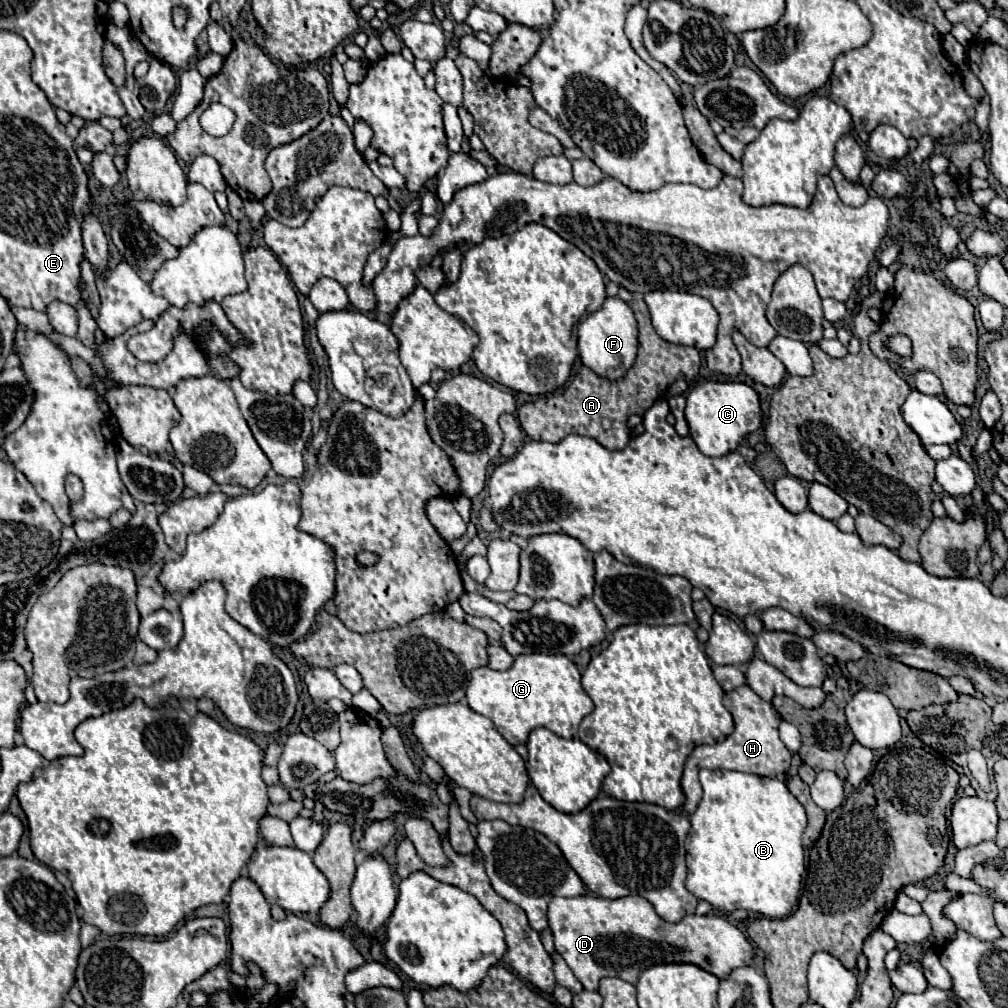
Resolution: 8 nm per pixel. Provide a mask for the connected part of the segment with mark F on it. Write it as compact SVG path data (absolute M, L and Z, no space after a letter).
M606 298L602 308L590 314L578 326L578 354L584 366L592 368L600 378L620 380L628 368L632 368L638 352L638 326L636 318L626 302L620 298Z

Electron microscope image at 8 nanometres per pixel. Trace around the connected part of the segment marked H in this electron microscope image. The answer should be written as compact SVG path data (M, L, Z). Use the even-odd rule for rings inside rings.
M744 684L724 694L724 706L734 716L734 726L736 726L734 732L726 740L716 742L712 746L696 746L686 760L684 776L682 776L682 790L686 794L684 808L688 812L692 812L692 808L696 808L696 804L700 802L700 794L702 794L702 786L698 780L700 768L738 770L738 772L758 774L758 776L776 776L790 768L792 752L784 746L784 742L778 736L778 724L782 718L778 716L772 702L762 700L748 684Z

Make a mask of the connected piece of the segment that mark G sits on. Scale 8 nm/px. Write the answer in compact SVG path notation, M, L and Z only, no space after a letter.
M522 654L516 656L512 668L500 672L488 666L472 670L466 690L468 706L492 720L496 730L512 744L524 744L532 728L544 726L558 736L576 738L578 726L586 714L594 710L594 702L580 684L578 666L562 654Z

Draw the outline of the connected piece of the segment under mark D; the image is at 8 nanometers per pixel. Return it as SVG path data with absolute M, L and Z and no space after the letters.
M554 896L548 904L548 922L550 930L554 936L554 944L558 954L566 960L574 976L580 980L580 984L586 990L598 990L600 978L606 976L618 976L630 984L636 984L638 974L652 966L652 964L662 964L662 962L690 962L696 964L718 978L728 976L728 972L736 966L744 966L752 962L752 944L746 940L746 936L728 920L706 914L706 916L696 916L696 914L686 914L680 922L666 922L662 920L654 906L642 898L642 896L624 896L616 900L600 898L600 896L574 896L574 898L560 898Z

